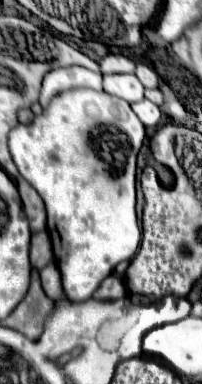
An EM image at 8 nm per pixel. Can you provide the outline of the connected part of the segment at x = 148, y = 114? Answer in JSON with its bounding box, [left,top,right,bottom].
[132,99,160,127]

